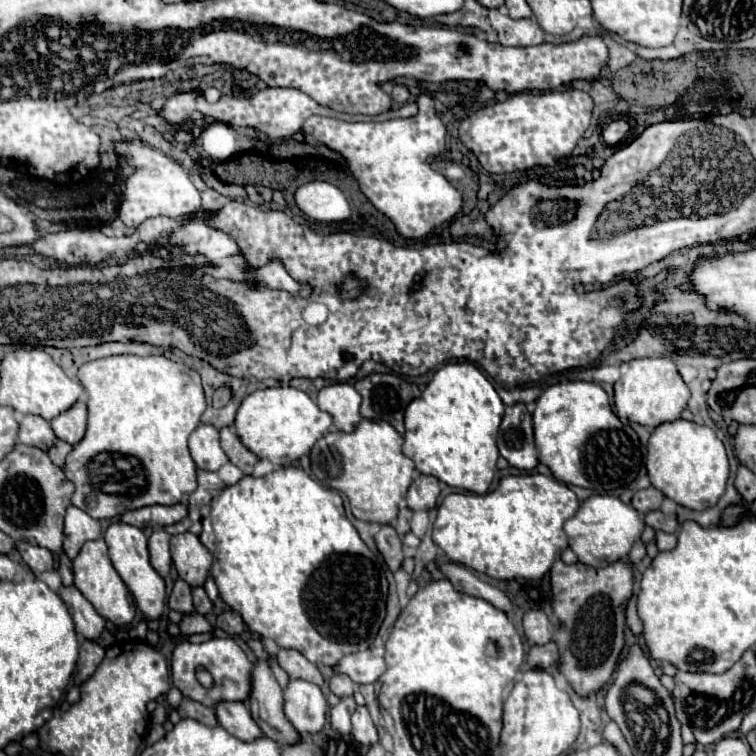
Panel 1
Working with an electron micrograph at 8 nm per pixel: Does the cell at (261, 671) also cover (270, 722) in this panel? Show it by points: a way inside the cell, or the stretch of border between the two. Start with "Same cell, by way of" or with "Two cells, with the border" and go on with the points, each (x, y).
Same cell, by way of (271, 717)

